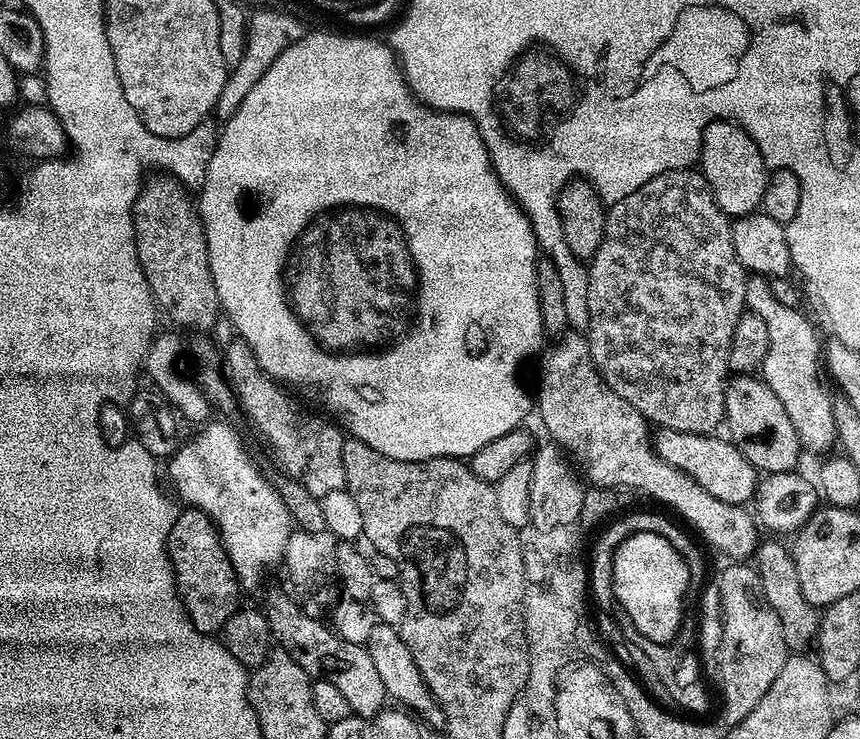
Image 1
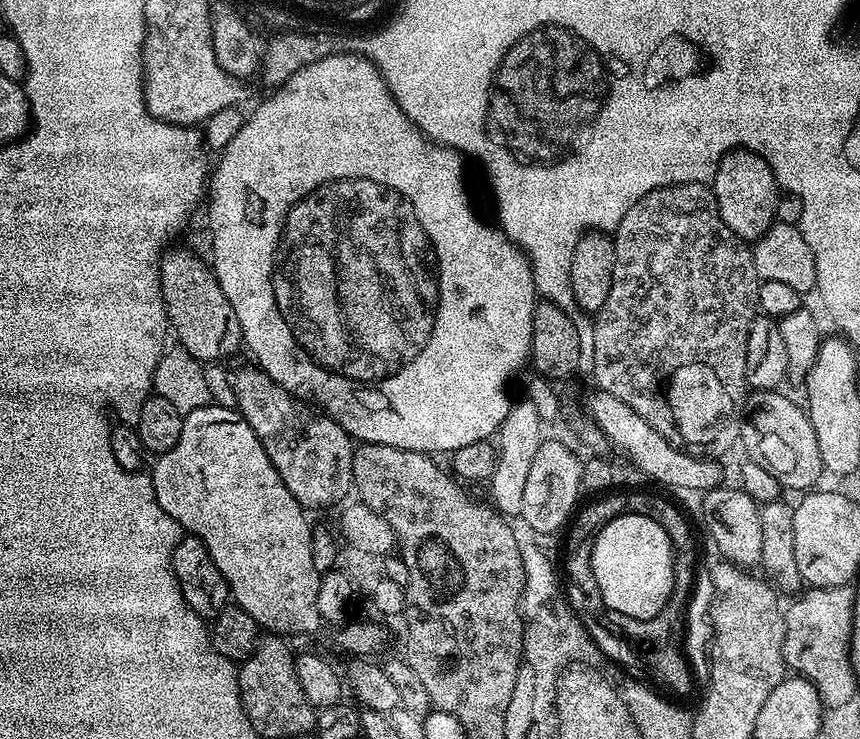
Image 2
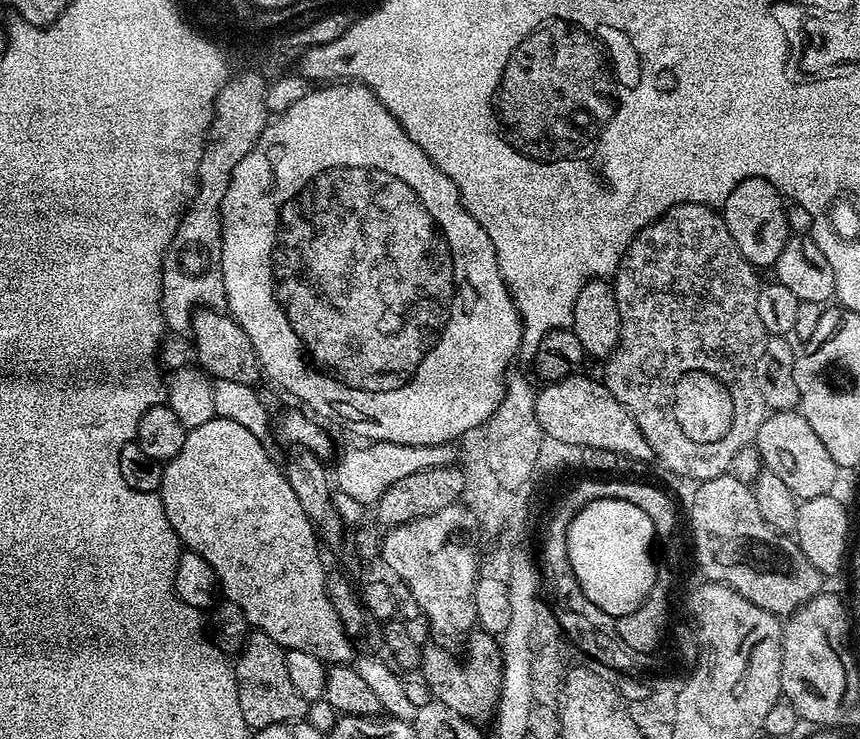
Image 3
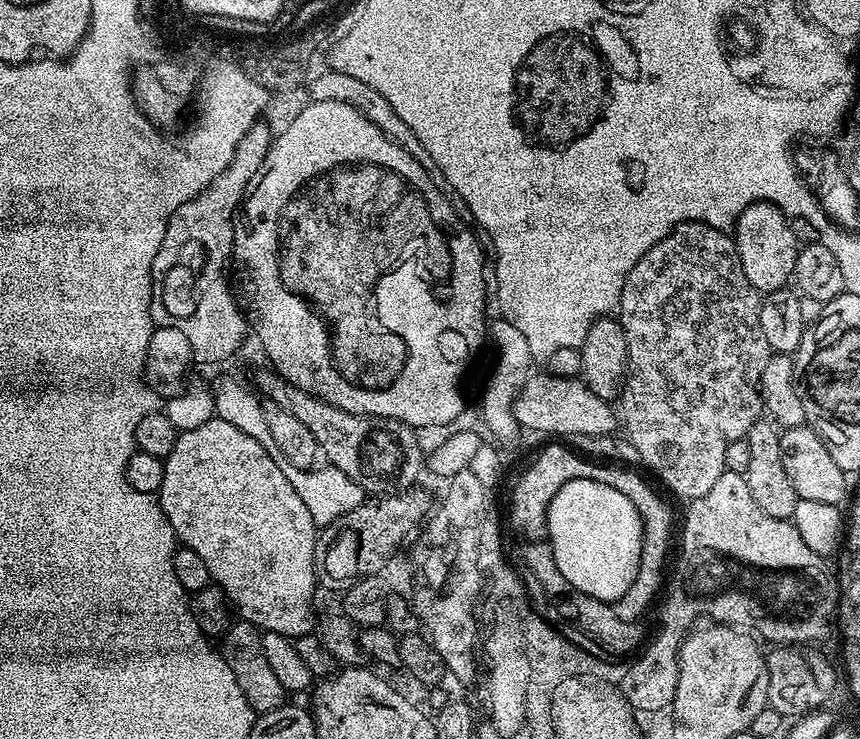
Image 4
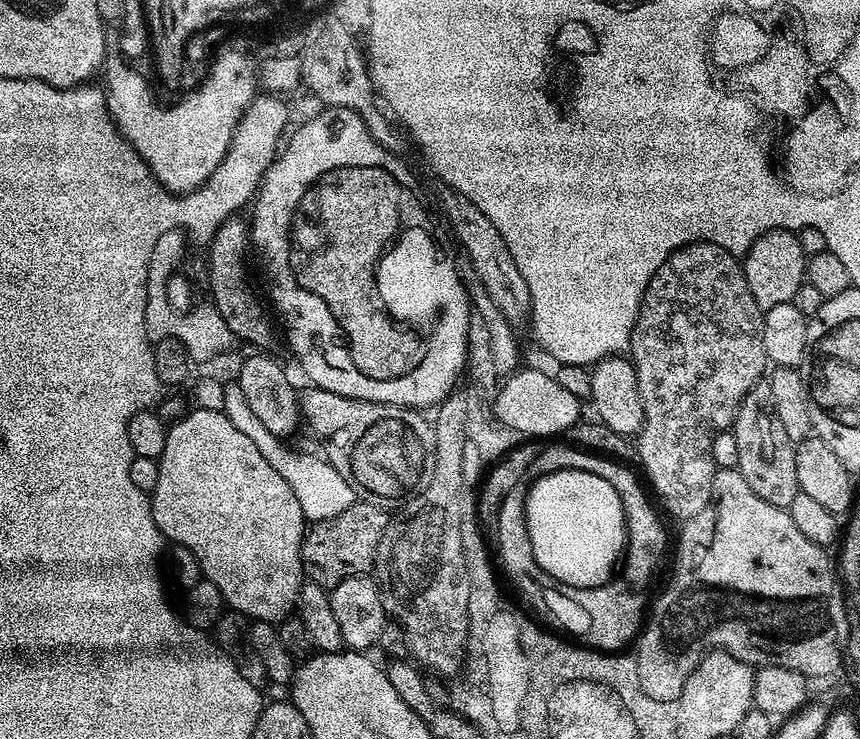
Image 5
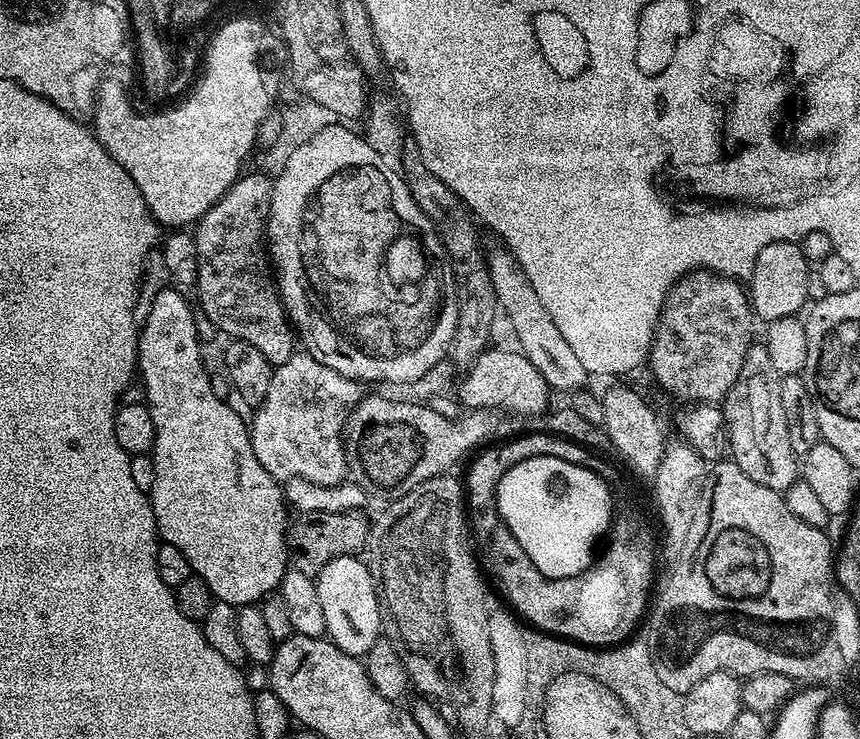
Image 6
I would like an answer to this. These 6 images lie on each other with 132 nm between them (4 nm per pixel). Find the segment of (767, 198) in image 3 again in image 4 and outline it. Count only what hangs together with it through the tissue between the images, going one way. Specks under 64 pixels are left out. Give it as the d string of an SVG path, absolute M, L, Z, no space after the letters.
M759 200L757 204L748 204L746 210L742 210L742 214L736 219L734 239L742 270L746 270L746 278L750 278L750 286L754 286L757 292L773 292L785 287L793 279L795 260L802 245L794 238L789 217L780 209L766 203L765 200Z

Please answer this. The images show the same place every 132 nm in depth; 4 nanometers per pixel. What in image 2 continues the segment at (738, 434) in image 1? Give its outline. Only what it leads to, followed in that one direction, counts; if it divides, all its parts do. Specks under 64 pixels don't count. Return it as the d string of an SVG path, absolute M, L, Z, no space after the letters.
M760 390L755 393L760 405L747 413L740 429L742 448L748 451L747 459L753 464L770 470L778 478L781 489L788 488L795 494L804 494L815 489L818 478L824 472L822 454L818 450L818 438L807 411L800 408L780 390Z

